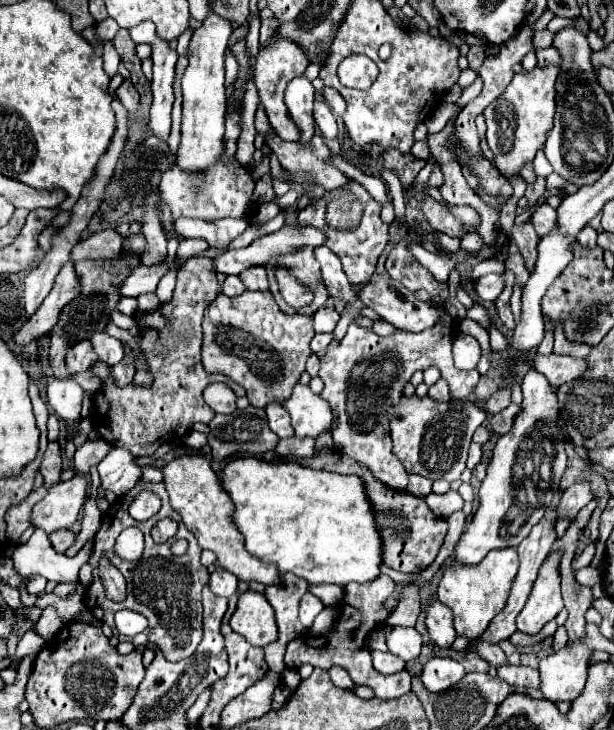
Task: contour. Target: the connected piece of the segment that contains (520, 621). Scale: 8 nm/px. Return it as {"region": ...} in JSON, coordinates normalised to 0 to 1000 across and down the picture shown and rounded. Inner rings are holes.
{"region":[[[897,758],[881,779],[878,790],[868,801],[868,810],[852,832],[852,837],[842,845],[842,864],[855,870],[875,870],[888,853],[907,845],[907,840],[917,834],[917,821],[914,821],[914,790],[910,790],[910,768],[914,758]]]}

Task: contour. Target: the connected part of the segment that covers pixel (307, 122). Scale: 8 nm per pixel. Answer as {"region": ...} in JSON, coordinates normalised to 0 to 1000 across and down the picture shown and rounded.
{"region":[[[497,103],[474,108],[464,125],[464,141],[471,147],[471,155],[484,168],[484,174],[490,177],[490,193],[503,193],[513,182],[513,168],[510,168],[513,133],[510,130],[513,130],[513,122]]]}

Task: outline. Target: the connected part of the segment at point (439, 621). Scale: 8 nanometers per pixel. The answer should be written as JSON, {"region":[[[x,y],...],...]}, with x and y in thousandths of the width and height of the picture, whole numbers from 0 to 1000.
{"region":[[[702,823],[692,853],[699,862],[699,873],[705,875],[708,884],[715,884],[721,889],[735,886],[744,867],[738,862],[738,845],[735,845],[735,834],[728,834],[728,829],[718,829],[715,823]]]}

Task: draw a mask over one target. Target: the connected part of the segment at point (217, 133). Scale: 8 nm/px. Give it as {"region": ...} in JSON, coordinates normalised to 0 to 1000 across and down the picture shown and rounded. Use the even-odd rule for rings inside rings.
{"region":[[[344,18],[324,40],[318,40],[308,62],[308,89],[295,108],[298,122],[298,160],[295,160],[295,196],[288,207],[288,229],[308,237],[327,237],[350,226],[363,210],[366,182],[366,67],[376,48],[376,32]]]}

